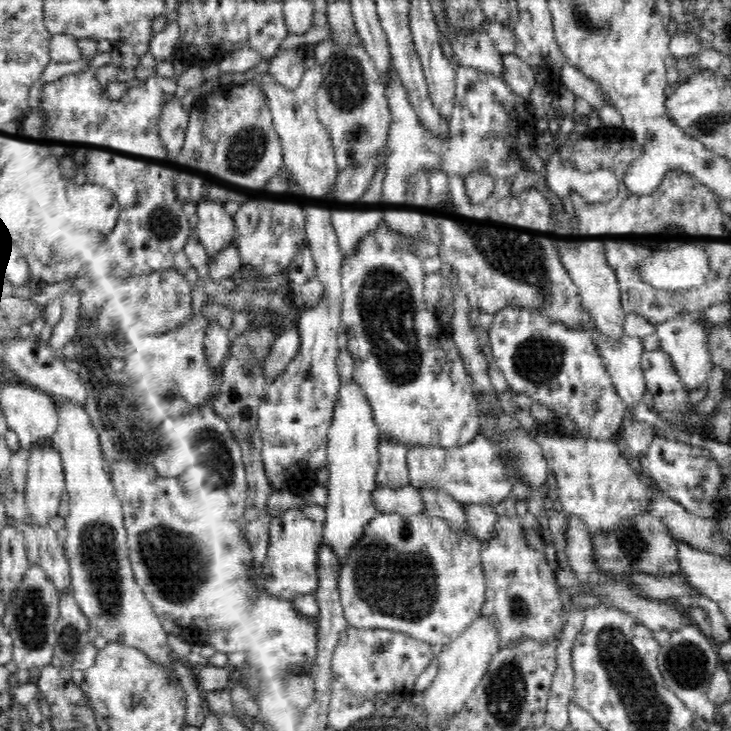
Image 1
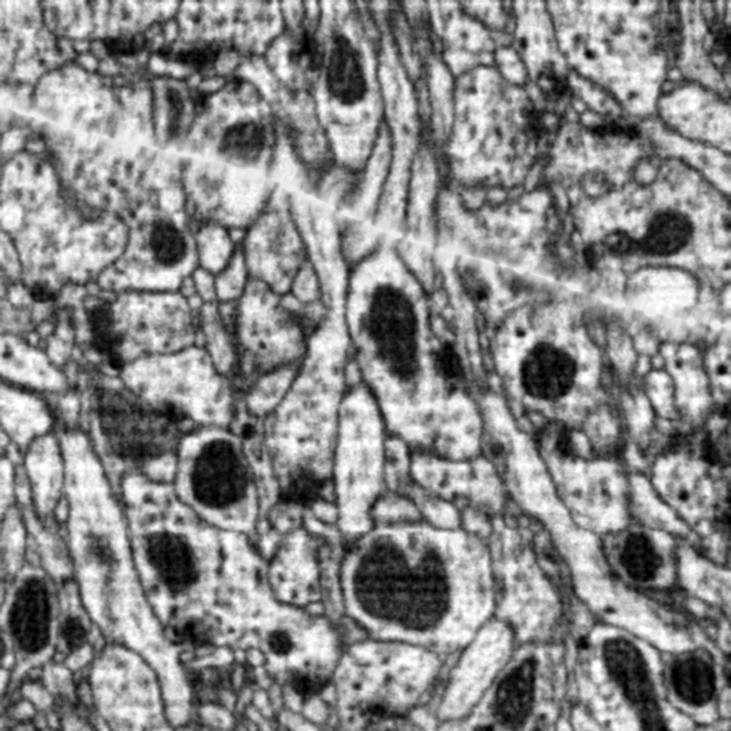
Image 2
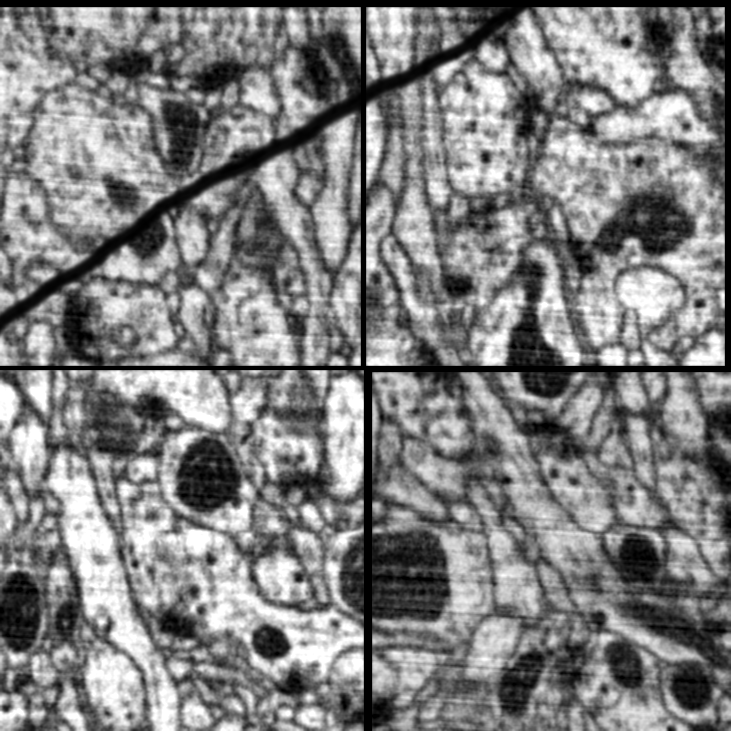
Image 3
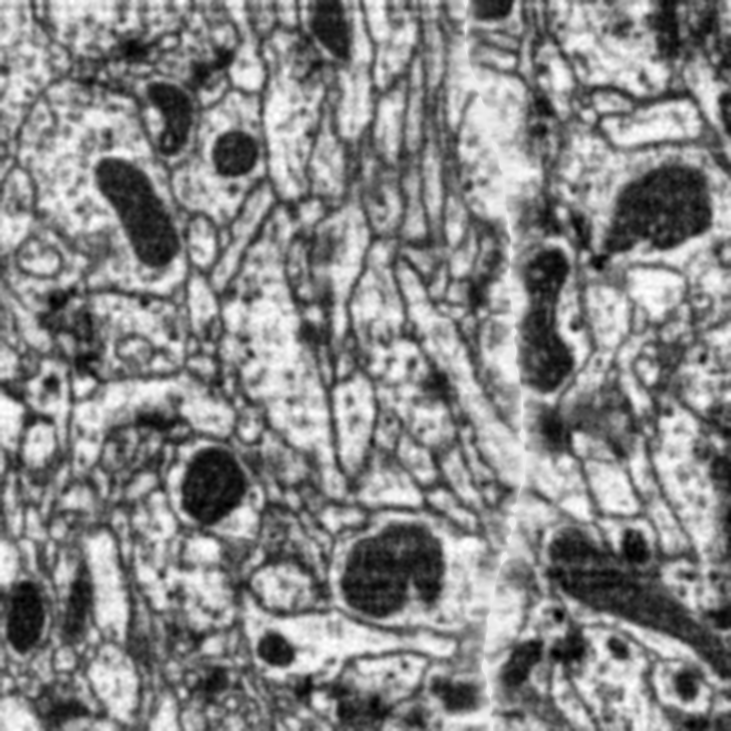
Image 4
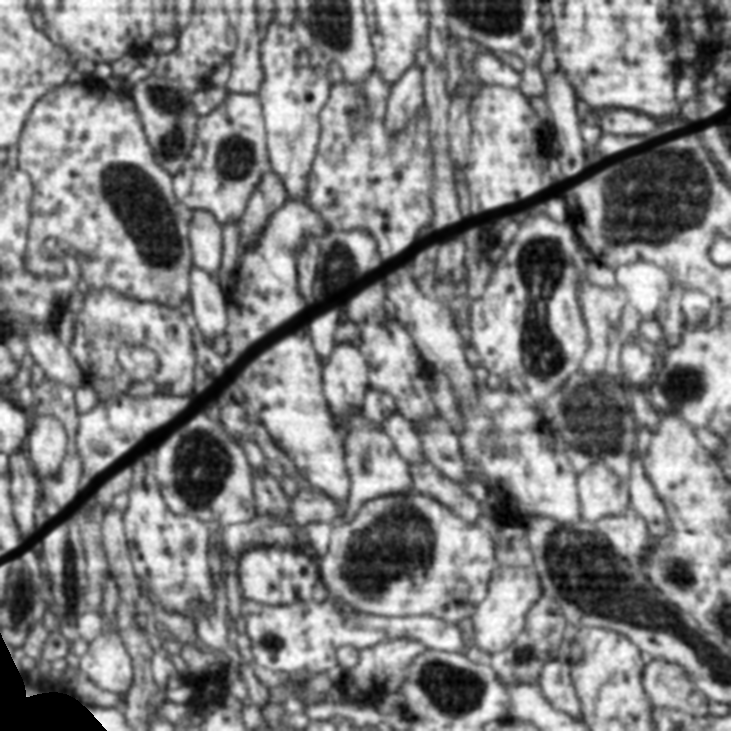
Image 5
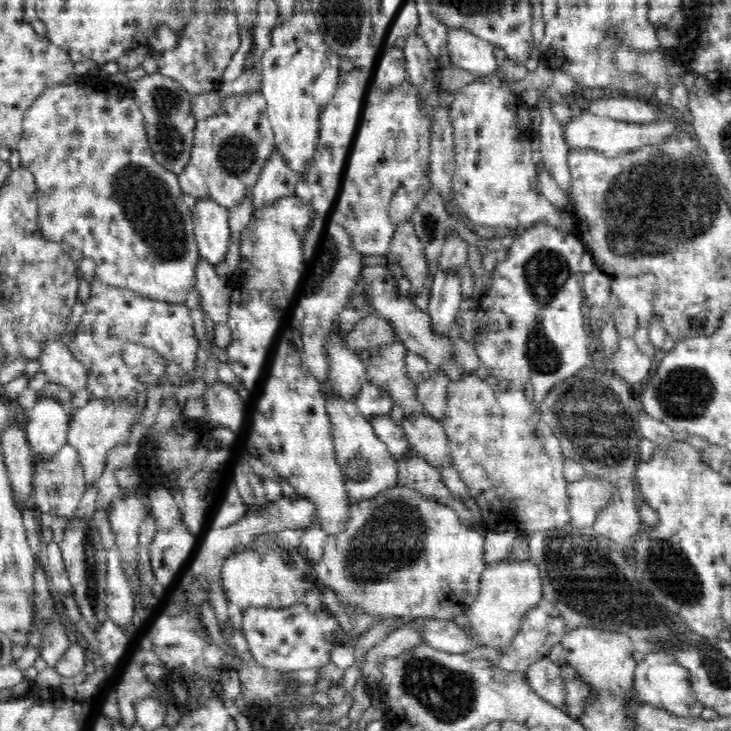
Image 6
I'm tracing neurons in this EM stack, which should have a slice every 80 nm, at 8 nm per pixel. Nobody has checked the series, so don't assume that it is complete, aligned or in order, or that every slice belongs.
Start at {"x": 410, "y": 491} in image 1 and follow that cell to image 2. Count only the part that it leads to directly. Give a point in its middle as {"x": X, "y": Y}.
{"x": 391, "y": 508}

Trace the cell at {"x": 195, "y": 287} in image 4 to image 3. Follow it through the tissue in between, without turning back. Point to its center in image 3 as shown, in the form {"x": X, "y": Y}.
{"x": 192, "y": 304}

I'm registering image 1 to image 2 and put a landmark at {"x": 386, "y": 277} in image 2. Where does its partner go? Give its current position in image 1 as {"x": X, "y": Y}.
{"x": 380, "y": 256}

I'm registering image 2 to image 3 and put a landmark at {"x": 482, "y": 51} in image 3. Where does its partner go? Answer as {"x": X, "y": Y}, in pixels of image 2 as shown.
{"x": 493, "y": 58}

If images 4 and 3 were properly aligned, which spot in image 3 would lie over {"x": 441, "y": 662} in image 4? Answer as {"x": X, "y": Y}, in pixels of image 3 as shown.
{"x": 444, "y": 659}

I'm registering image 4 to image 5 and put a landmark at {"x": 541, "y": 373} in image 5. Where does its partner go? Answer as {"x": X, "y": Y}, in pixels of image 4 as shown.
{"x": 544, "y": 374}

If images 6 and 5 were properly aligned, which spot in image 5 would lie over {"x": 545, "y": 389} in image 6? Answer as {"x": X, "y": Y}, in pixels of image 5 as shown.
{"x": 544, "y": 385}

